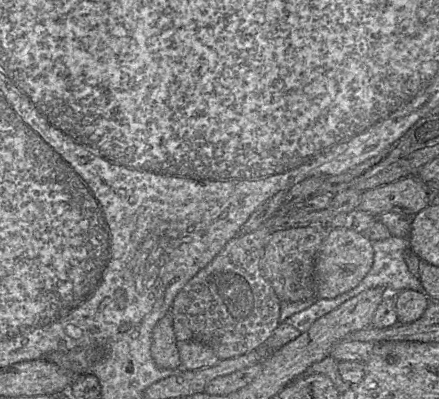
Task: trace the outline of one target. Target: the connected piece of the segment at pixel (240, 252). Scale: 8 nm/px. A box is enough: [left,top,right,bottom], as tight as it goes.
[170,226,281,360]

